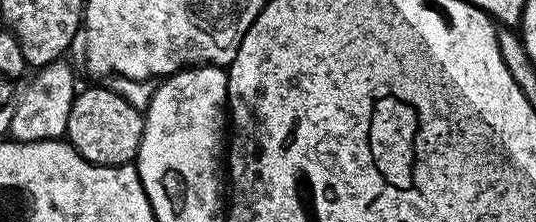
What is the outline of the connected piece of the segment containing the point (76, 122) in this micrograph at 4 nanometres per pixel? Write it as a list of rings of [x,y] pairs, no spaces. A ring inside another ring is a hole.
[[[94,86],[91,90],[79,89],[75,93],[72,112],[68,112],[65,137],[77,154],[97,166],[133,163],[142,143],[143,111],[132,108],[132,104],[128,104],[128,100],[121,98],[116,91],[102,86]]]

